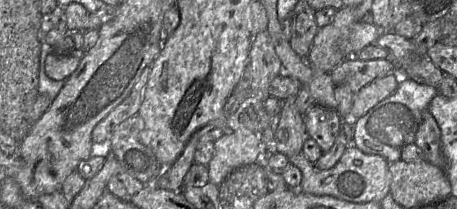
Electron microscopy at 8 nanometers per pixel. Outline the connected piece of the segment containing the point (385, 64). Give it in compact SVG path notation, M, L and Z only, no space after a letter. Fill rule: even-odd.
M347 58L331 71L335 85L336 111L342 120L352 108L355 95L375 79L391 73L398 73L395 64L389 59L359 60Z

